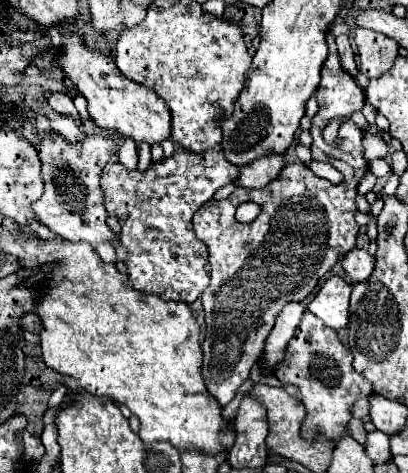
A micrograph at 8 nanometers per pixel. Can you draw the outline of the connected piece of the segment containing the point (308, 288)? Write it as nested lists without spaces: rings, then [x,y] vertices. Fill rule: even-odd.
[[[331,32],[327,34],[327,44],[329,56],[321,68],[321,84],[315,92],[319,112],[313,116],[311,136],[323,138],[321,132],[333,118],[345,118],[339,128],[341,146],[333,148],[325,144],[325,154],[347,162],[355,170],[355,178],[351,182],[331,184],[317,178],[303,162],[287,164],[281,176],[267,188],[237,188],[229,198],[209,200],[193,214],[195,234],[207,244],[211,264],[211,284],[201,294],[207,324],[207,336],[201,344],[205,354],[201,372],[211,394],[223,406],[233,400],[237,388],[249,378],[283,306],[309,296],[331,266],[355,248],[359,234],[355,196],[357,184],[369,170],[369,164],[363,156],[363,132],[349,122],[349,116],[363,110],[365,90],[341,70]],[[249,200],[257,202],[263,212],[251,224],[241,224],[235,220],[235,210]],[[255,280],[261,280],[261,284]]]

